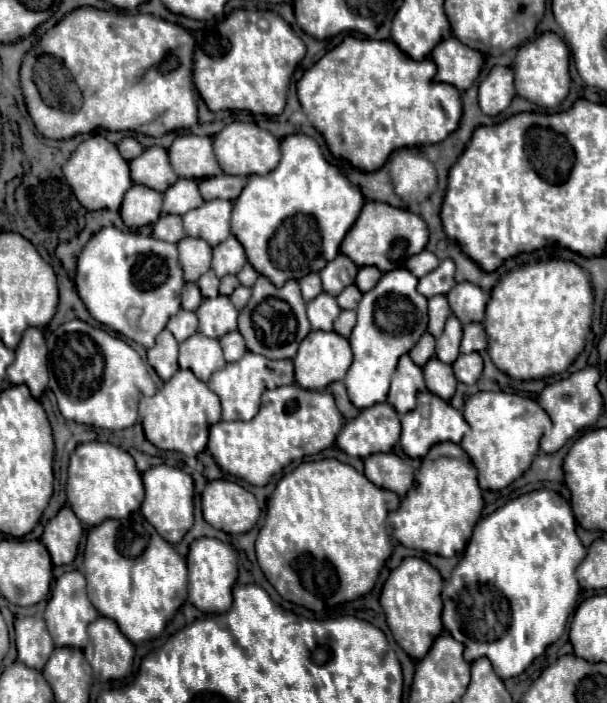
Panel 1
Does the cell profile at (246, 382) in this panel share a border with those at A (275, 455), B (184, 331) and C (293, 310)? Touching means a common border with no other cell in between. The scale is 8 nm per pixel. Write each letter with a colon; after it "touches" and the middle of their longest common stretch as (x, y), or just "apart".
A: touches (259, 403)
B: apart
C: touches (268, 357)

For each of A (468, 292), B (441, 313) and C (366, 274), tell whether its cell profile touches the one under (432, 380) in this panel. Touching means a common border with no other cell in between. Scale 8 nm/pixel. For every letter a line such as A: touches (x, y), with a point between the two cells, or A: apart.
A: apart
B: apart
C: apart

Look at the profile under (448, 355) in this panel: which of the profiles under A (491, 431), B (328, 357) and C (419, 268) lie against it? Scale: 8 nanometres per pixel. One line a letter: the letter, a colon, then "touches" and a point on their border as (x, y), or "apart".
A: apart
B: apart
C: apart

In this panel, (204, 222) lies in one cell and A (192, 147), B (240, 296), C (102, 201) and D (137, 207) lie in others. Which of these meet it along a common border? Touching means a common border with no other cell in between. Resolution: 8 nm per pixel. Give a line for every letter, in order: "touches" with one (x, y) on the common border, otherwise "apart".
A: apart
B: apart
C: apart
D: apart

